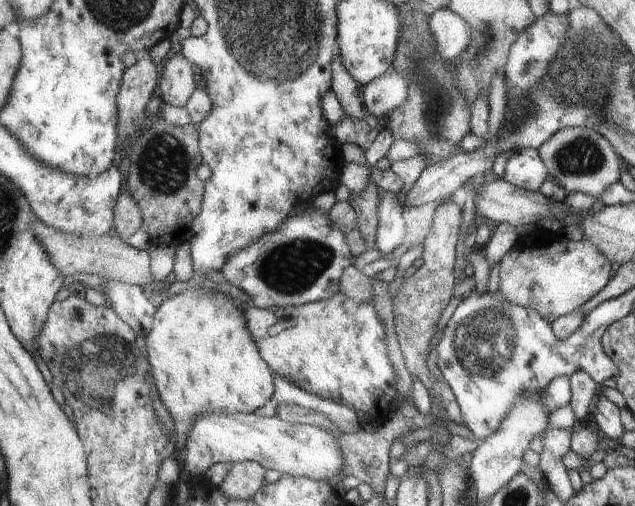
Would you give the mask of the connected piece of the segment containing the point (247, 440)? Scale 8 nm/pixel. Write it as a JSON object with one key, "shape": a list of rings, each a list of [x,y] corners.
{"shape":[[[208,411],[198,415],[188,437],[186,449],[186,479],[204,475],[216,463],[246,463],[256,461],[266,469],[276,469],[282,475],[310,477],[310,479],[332,479],[344,471],[344,453],[338,439],[322,427],[288,423],[280,417],[262,417],[260,413],[234,413]]]}

